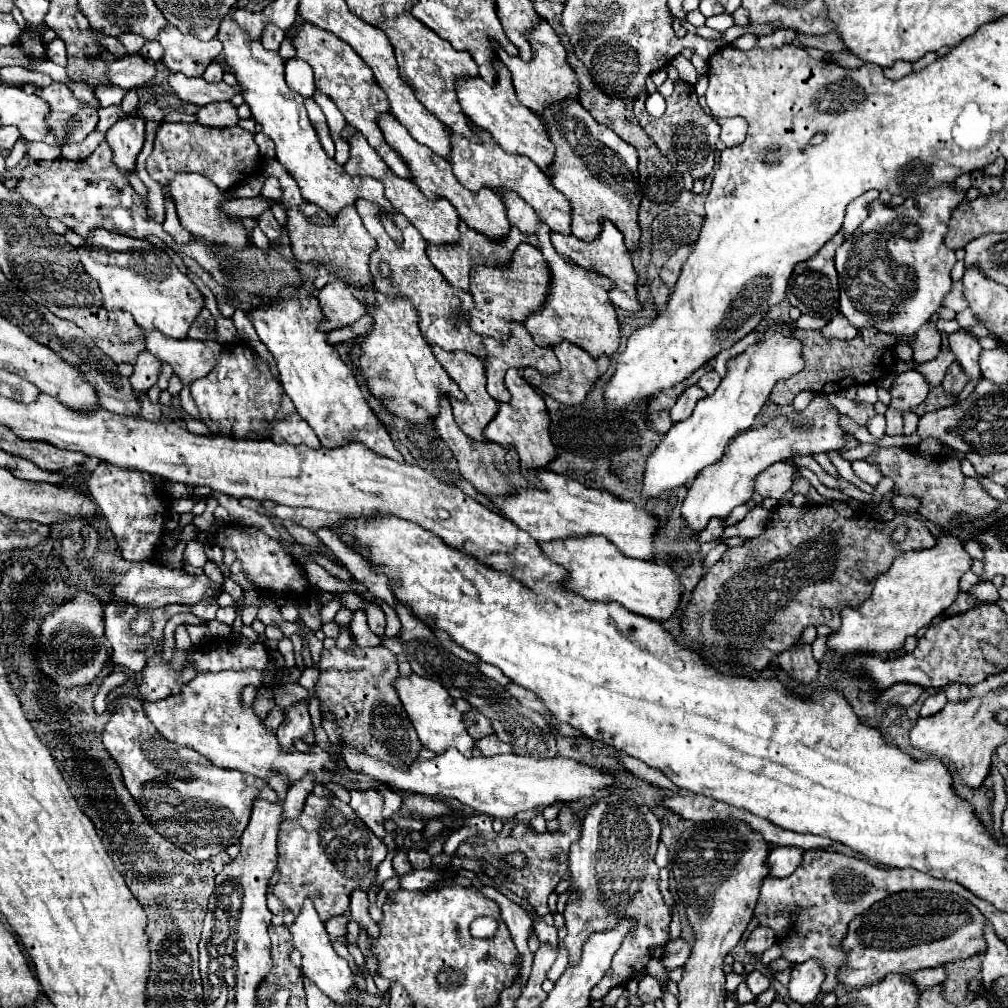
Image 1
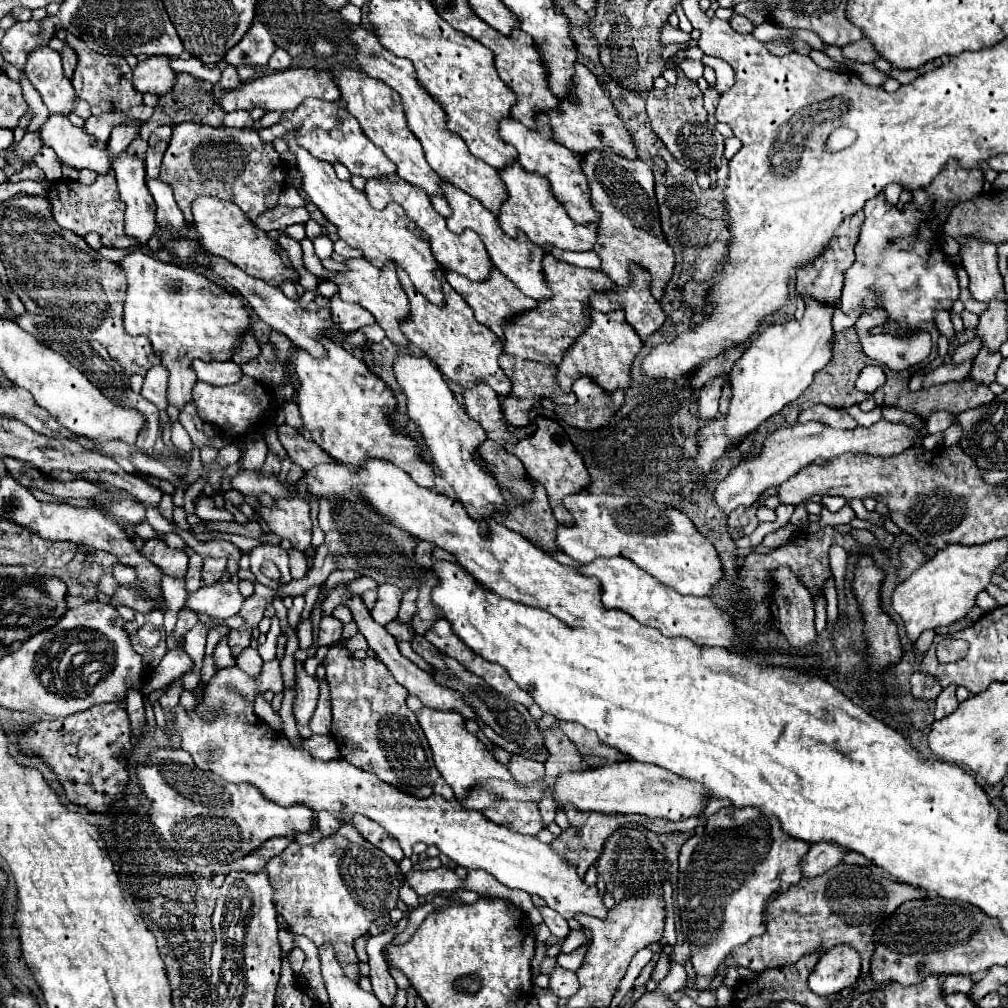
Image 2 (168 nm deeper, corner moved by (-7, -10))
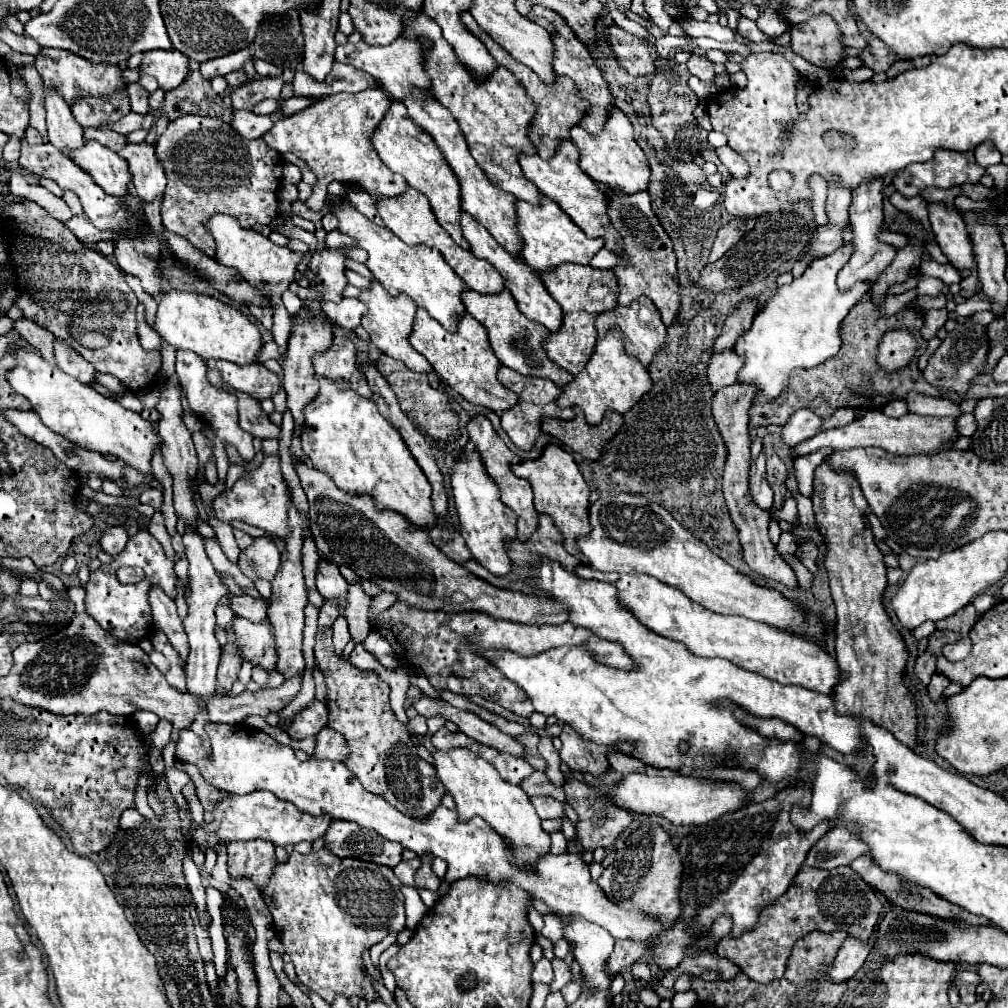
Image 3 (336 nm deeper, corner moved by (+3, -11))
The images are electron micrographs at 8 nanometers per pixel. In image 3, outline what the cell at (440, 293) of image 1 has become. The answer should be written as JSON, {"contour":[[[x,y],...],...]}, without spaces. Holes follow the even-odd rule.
{"contour":[[[417,307],[409,343],[431,363],[435,373],[439,377],[443,377],[467,401],[471,401],[475,405],[483,405],[497,413],[515,405],[517,395],[513,391],[505,389],[495,377],[501,363],[497,361],[495,353],[491,351],[485,327],[479,321],[475,321],[469,313],[461,313],[461,317],[457,319],[457,331],[451,333],[445,327],[441,327],[433,317],[429,317],[429,313],[423,307]]]}

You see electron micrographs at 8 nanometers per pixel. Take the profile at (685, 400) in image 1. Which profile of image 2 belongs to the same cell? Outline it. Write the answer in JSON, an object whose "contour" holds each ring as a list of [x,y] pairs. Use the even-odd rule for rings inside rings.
{"contour":[[[721,374],[713,380],[709,380],[699,392],[699,418],[703,420],[711,420],[717,416],[717,406],[719,406],[719,398],[721,398],[721,390],[723,386],[729,384],[729,374]]]}

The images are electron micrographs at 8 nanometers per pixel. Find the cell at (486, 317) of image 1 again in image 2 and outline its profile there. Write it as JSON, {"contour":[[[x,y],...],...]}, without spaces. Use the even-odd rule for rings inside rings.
{"contour":[[[545,254],[543,272],[545,272],[549,288],[553,290],[553,298],[539,302],[535,310],[525,312],[521,316],[515,316],[507,324],[503,350],[507,354],[513,354],[513,356],[519,356],[525,360],[535,360],[541,364],[559,366],[563,352],[567,352],[567,348],[571,344],[575,344],[575,340],[579,338],[579,332],[583,332],[583,328],[587,328],[587,324],[591,324],[591,320],[589,320],[589,312],[591,312],[589,296],[591,296],[591,292],[611,290],[615,284],[603,270],[571,266],[567,262],[553,258],[553,254]],[[573,314],[579,316],[575,322],[577,326],[573,324]],[[581,316],[583,316],[583,322],[581,322]]]}

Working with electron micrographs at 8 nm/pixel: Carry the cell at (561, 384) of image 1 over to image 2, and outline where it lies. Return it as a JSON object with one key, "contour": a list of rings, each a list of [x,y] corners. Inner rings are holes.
{"contour":[[[587,376],[575,380],[573,392],[577,396],[577,404],[573,406],[559,406],[551,400],[541,400],[541,406],[545,410],[553,410],[565,424],[587,432],[607,426],[621,408],[625,396],[621,390],[607,394]]]}

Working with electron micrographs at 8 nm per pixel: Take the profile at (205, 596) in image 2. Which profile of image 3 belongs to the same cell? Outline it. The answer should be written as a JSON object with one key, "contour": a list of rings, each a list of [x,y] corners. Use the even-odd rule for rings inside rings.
{"contour":[[[227,595],[229,605],[235,615],[245,617],[253,623],[263,623],[267,619],[267,601],[265,599],[255,599],[255,597],[231,597]]]}

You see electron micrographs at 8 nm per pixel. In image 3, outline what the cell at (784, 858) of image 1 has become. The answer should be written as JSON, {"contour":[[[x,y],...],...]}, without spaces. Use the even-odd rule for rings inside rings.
{"contour":[[[833,827],[811,847],[805,865],[815,869],[835,869],[841,865],[849,865],[853,859],[865,853],[867,853],[867,845],[859,843],[851,831]]]}

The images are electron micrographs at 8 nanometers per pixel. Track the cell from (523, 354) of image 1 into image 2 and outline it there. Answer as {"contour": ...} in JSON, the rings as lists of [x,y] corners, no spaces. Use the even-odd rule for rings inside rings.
{"contour":[[[503,354],[499,358],[499,364],[505,372],[505,376],[511,380],[513,384],[513,392],[503,398],[503,414],[505,414],[505,420],[509,426],[515,426],[515,428],[521,428],[521,426],[529,426],[529,412],[531,408],[535,408],[543,398],[549,398],[549,400],[555,400],[557,404],[575,404],[577,402],[577,396],[571,392],[571,394],[565,394],[557,380],[555,380],[555,366],[543,366],[539,362],[531,362],[531,360],[521,360],[521,358],[513,358],[509,354]]]}

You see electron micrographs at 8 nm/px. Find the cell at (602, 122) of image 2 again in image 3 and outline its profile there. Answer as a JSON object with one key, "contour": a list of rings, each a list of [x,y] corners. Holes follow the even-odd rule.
{"contour":[[[611,107],[607,111],[607,121],[599,135],[591,135],[589,131],[581,129],[579,125],[571,127],[571,141],[579,149],[579,167],[591,179],[595,179],[603,185],[609,185],[609,187],[621,187],[621,189],[625,189],[625,193],[635,193],[635,191],[647,189],[649,163],[633,137],[633,127],[629,123],[627,115],[621,109]]]}

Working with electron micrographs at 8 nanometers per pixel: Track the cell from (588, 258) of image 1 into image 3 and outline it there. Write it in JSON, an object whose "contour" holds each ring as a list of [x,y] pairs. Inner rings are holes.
{"contour":[[[639,297],[629,307],[617,305],[611,311],[603,311],[603,313],[599,313],[595,317],[595,321],[597,321],[595,325],[597,325],[599,337],[603,337],[611,325],[617,325],[623,331],[623,335],[625,335],[625,347],[627,347],[627,351],[633,353],[645,367],[653,359],[653,353],[665,343],[665,325],[663,325],[663,321],[661,321],[661,317],[657,313],[657,307],[653,305],[653,301],[649,297]]]}

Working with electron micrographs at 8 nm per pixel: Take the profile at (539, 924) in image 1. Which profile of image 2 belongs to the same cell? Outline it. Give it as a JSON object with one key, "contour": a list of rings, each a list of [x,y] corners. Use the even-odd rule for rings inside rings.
{"contour":[[[557,966],[555,972],[553,972],[553,976],[551,976],[551,980],[549,980],[549,988],[559,998],[569,1000],[579,990],[579,982],[577,982],[577,976],[573,972],[563,970],[561,966]]]}

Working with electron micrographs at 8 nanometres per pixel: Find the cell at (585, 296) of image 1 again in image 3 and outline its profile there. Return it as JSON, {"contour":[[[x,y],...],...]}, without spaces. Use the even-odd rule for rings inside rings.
{"contour":[[[609,329],[603,339],[597,339],[591,359],[587,361],[585,369],[581,373],[577,373],[573,377],[573,381],[563,385],[561,387],[563,393],[557,397],[559,407],[579,407],[583,411],[585,419],[593,425],[597,425],[597,421],[601,421],[601,417],[607,409],[613,409],[619,413],[625,413],[625,409],[631,409],[631,405],[637,403],[641,399],[641,395],[649,391],[649,385],[651,385],[651,377],[649,377],[647,369],[641,365],[641,361],[637,357],[625,353],[621,333],[617,333],[617,331],[619,329]]]}

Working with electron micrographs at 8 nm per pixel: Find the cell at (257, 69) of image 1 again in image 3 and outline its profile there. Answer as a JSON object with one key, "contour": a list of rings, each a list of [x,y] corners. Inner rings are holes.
{"contour":[[[345,199],[331,203],[333,215],[339,219],[339,231],[343,235],[349,235],[355,239],[357,247],[367,251],[367,267],[373,273],[373,277],[387,289],[389,295],[397,297],[399,293],[407,293],[419,307],[425,307],[433,319],[437,319],[447,331],[453,331],[457,325],[457,315],[465,311],[461,301],[461,291],[469,289],[465,283],[449,269],[447,261],[441,257],[441,253],[427,245],[407,245],[395,233],[387,227],[375,225],[371,219],[367,219],[363,213],[357,211],[357,207]]]}

